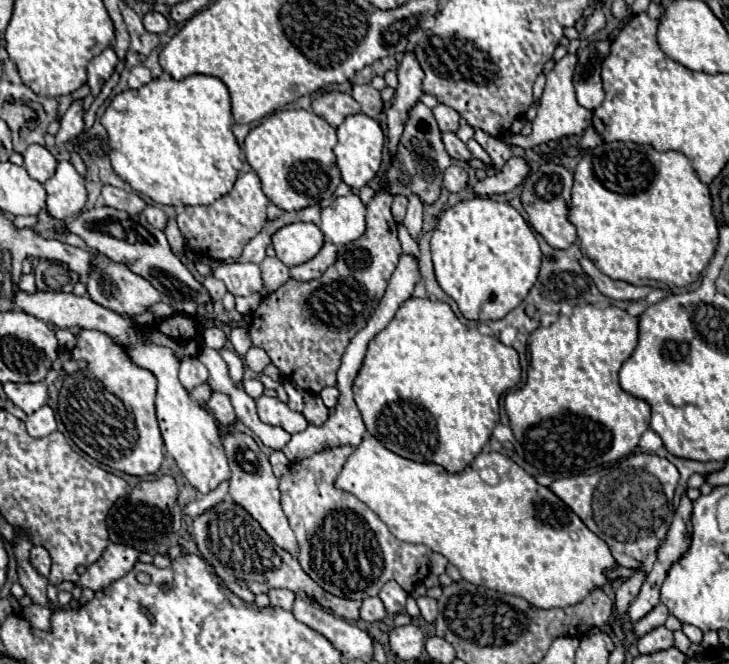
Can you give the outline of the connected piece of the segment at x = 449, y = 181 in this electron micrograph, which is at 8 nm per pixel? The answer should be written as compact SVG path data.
M452 165L452 167L446 169L446 173L444 173L444 187L446 187L448 191L458 193L458 191L462 191L466 185L468 185L468 173L466 173L462 167Z

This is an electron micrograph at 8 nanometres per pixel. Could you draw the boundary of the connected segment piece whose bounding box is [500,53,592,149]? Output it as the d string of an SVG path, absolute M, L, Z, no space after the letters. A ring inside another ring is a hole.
M568 53L548 73L544 95L540 99L540 107L538 107L538 113L536 113L536 121L532 121L532 135L526 137L526 139L524 137L522 139L515 139L515 134L508 132L500 137L502 141L513 146L531 149L546 143L546 141L558 141L558 139L564 139L564 137L580 135L586 127L592 125L592 111L586 111L584 107L578 105L574 85L572 85L572 75L574 75L577 62L577 55Z

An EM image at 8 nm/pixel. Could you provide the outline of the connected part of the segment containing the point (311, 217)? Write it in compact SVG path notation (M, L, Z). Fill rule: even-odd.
M312 205L312 207L306 207L306 209L298 211L296 213L296 221L310 221L310 223L318 225L318 221L320 221L320 207Z

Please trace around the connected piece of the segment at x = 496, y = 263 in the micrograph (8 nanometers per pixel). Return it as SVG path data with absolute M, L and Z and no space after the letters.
M474 197L470 201L460 201L458 205L450 207L440 217L430 247L440 287L458 303L462 315L474 321L504 319L514 307L518 307L536 283L542 261L540 245L526 219L510 203L500 203L490 197Z

